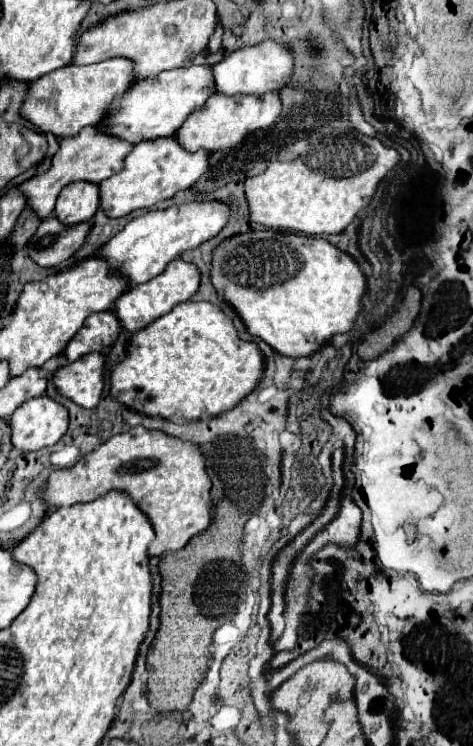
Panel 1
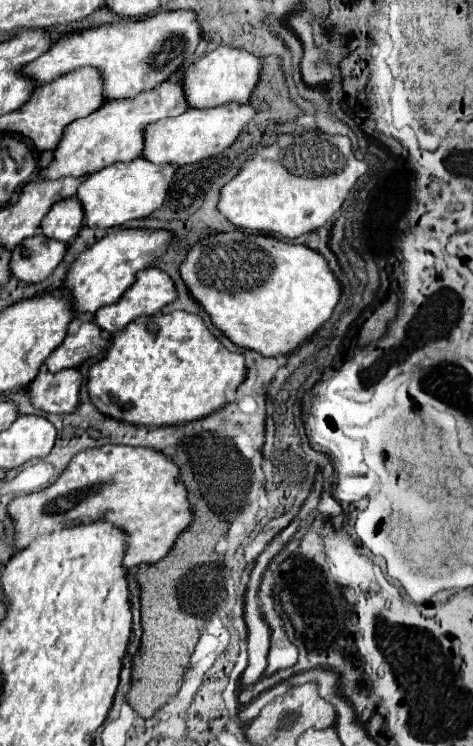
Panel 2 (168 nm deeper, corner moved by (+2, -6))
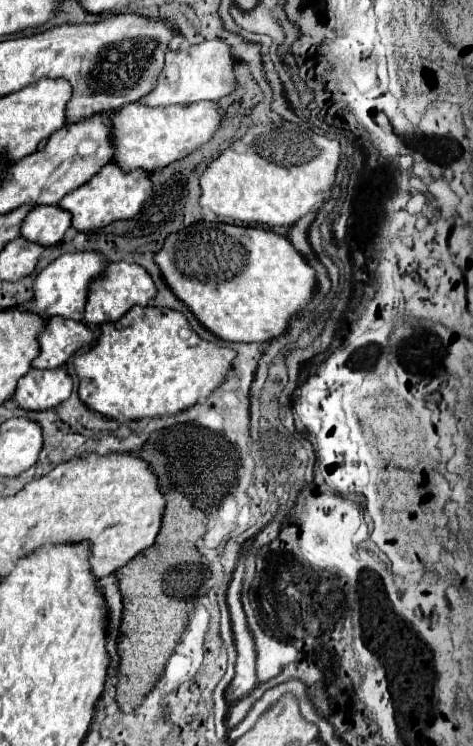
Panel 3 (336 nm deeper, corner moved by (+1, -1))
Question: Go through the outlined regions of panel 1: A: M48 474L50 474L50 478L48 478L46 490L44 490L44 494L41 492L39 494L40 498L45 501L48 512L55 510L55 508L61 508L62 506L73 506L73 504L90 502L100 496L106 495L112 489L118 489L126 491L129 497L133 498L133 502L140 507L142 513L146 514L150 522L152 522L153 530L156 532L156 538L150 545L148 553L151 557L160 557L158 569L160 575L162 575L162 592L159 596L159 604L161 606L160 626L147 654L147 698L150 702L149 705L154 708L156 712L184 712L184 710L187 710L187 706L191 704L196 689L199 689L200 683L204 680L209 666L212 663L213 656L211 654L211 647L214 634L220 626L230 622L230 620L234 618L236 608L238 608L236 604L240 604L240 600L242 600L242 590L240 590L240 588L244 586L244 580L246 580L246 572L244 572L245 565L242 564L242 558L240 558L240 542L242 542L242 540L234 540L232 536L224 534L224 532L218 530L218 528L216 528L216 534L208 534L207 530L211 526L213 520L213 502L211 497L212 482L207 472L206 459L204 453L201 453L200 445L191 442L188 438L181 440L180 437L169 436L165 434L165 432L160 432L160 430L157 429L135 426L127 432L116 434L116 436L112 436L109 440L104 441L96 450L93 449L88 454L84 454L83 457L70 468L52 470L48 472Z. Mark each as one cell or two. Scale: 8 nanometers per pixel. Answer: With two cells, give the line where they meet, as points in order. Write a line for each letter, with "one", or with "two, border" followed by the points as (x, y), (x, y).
A: two, border (206, 530), (204, 529), (197, 533), (179, 550), (165, 552), (160, 557)

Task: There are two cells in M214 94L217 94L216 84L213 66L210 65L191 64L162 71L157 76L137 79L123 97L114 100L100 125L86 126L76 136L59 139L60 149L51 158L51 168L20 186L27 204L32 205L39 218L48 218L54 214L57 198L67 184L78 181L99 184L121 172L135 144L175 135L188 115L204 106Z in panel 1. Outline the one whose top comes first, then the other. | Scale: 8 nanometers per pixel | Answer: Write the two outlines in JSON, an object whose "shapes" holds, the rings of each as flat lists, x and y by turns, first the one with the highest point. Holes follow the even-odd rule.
{"shapes":[[[188,65,183,68,173,68,158,73,157,76,137,79,136,84,123,95,116,98,112,107,108,109,107,116,104,117,99,127,107,130,112,135,116,135,127,142,139,144,144,140,154,140,155,138,168,137,176,134,180,130,185,119,193,110,200,109,208,101,210,96,217,94,216,84,213,79,213,66,210,65]],[[99,125,86,126,79,130,78,135,59,139,60,149,52,159,52,165,47,172,35,175,20,186,27,204,32,205,39,218,45,219,54,214,57,198,67,184,87,181,99,184,111,178,124,168,124,161,134,149,135,143,112,135]]]}

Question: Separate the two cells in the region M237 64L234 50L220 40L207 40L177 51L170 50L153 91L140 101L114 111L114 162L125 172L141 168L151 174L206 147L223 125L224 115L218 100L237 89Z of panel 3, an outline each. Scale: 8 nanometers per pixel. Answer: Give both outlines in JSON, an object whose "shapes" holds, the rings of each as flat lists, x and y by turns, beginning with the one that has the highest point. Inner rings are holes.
{"shapes":[[[207,40,187,45,166,54,164,67,157,76,157,83,140,103,150,106,191,104,203,100,218,102,235,92,238,80,235,75,238,60,231,46,220,40]],[[211,100,171,106,150,106,140,101,128,103,114,111,112,119,116,148,114,162,125,172,141,168,151,174,206,147,221,129,223,121,222,107]]]}

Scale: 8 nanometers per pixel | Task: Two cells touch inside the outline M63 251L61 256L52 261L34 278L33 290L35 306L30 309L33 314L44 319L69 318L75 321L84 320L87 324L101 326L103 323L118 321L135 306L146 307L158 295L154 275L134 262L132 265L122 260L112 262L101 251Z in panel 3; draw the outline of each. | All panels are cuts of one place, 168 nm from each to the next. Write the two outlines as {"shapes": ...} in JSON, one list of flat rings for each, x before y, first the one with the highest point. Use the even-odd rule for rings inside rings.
{"shapes":[[[63,251,61,256,52,261,34,278,33,290,35,306,30,309,33,314,44,319,69,318,81,321,84,318,85,305,91,284,102,275,106,275,110,260,101,251]],[[110,262,106,275,91,284,89,297,85,305,84,322,101,326,103,323,118,321,123,315,135,306,146,307,151,300,158,295,158,288,155,286,154,275,146,271,141,265,134,262,132,265,118,262]]]}

